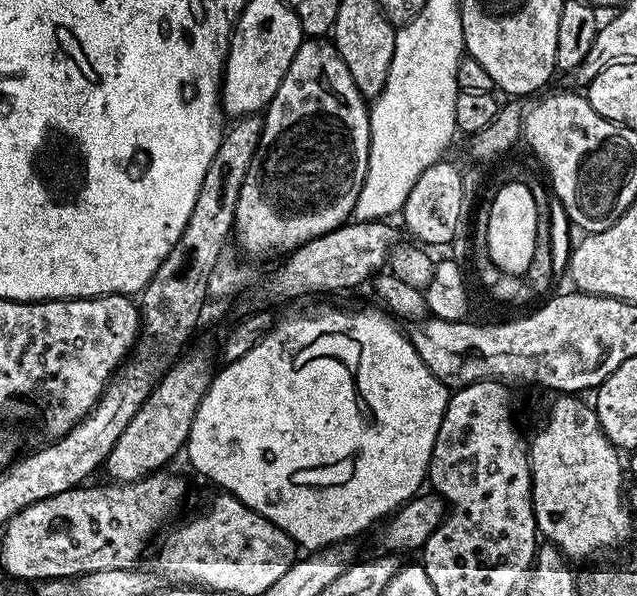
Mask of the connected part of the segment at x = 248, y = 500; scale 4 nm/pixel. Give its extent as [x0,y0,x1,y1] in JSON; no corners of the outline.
[185,311,449,549]

